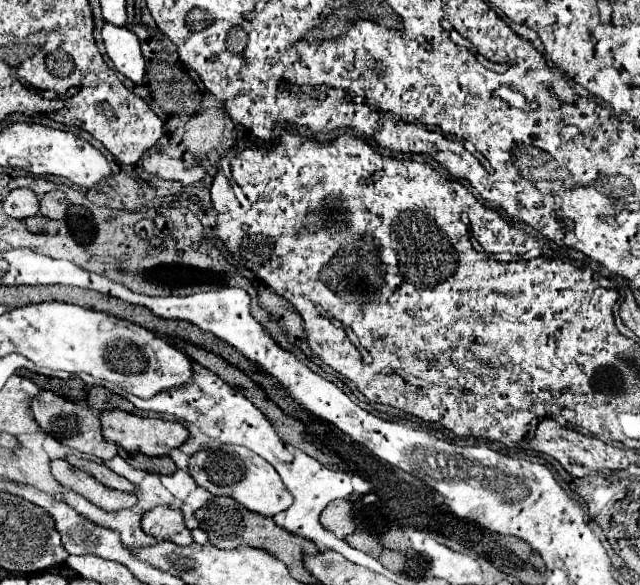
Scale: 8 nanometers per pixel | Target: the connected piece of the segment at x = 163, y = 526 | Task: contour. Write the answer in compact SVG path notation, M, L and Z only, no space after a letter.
M153 507L143 513L141 529L147 535L153 535L157 541L173 541L175 545L193 543L191 531L183 523L179 509L171 507Z

